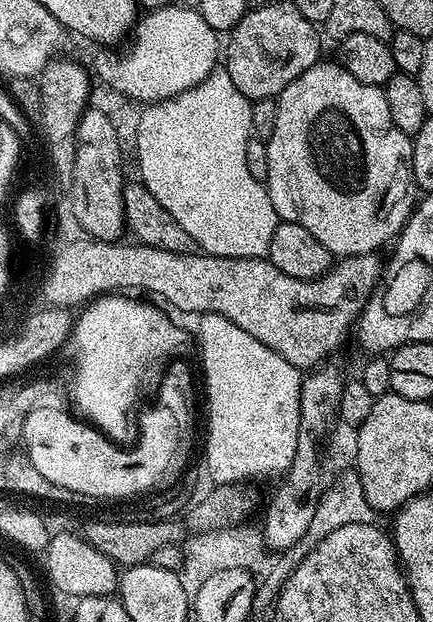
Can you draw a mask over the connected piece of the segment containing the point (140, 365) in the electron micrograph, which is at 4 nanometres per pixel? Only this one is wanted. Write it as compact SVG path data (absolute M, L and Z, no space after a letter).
M108 294L103 297L97 297L93 299L81 312L80 316L77 315L75 322L73 323L73 333L71 339L78 343L78 354L80 354L80 360L78 360L78 380L77 380L77 389L78 389L78 398L82 402L82 406L88 410L91 414L90 422L101 432L103 432L108 438L117 443L125 443L126 439L129 438L130 432L128 430L128 422L130 420L130 412L133 411L137 405L134 403L134 398L140 390L140 384L146 384L148 382L154 382L156 378L162 378L164 375L164 369L168 366L164 362L166 356L172 354L172 332L179 332L182 326L176 320L170 320L160 309L140 302L138 298L131 298L128 296L123 296L120 294Z

